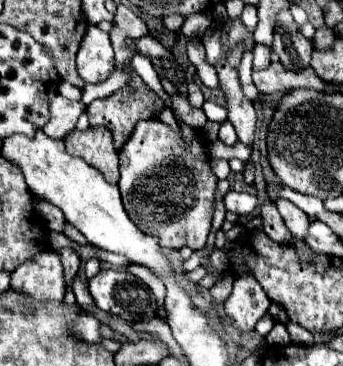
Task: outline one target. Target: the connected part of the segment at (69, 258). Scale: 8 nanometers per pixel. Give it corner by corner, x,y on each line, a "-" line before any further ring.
63,249
63,251
57,251
61,263
63,263
63,269
65,269
65,287
71,289
73,287
73,281
75,281
75,275
79,271
79,257
73,249

